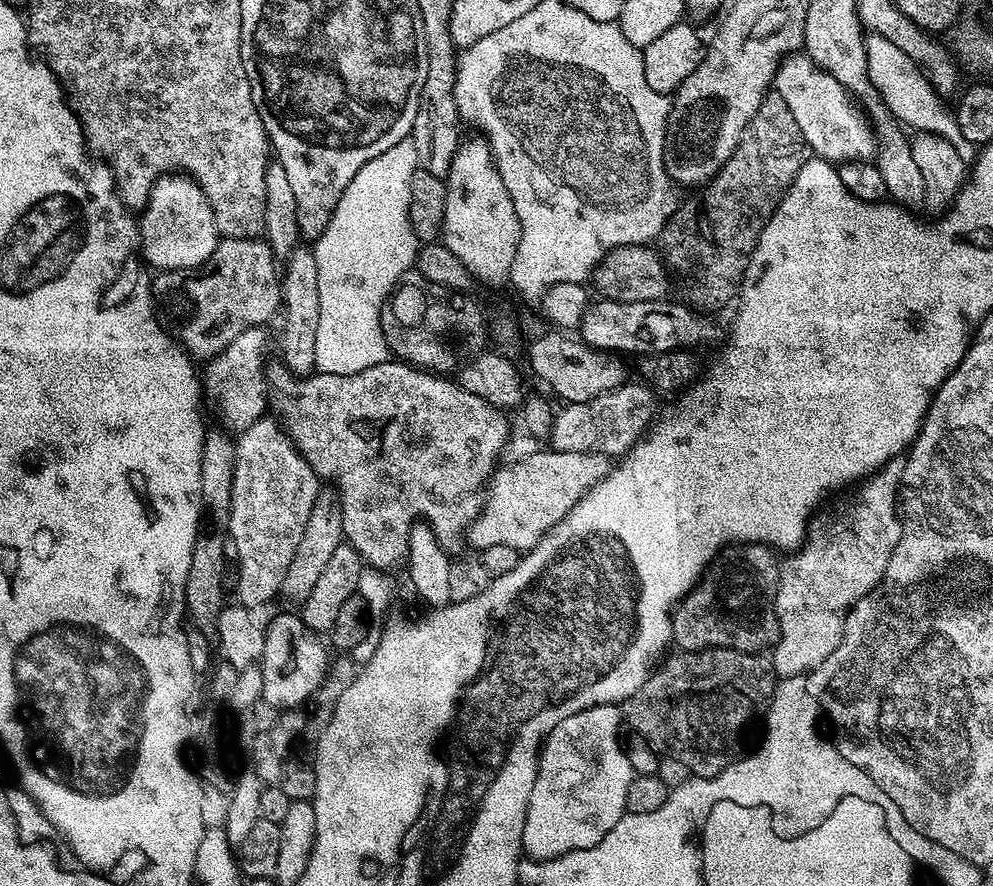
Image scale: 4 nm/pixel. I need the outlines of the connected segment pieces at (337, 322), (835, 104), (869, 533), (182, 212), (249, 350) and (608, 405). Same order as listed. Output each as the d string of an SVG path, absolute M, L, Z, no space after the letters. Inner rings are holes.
M411 139L398 142L390 150L386 150L382 154L378 154L378 158L370 158L370 162L366 162L366 166L362 166L362 170L358 170L358 174L354 174L354 178L350 182L350 186L346 186L346 190L342 194L342 198L338 202L338 206L332 211L330 222L326 226L324 233L314 241L314 251L318 268L318 297L319 297L319 323L318 334L315 335L314 358L316 359L315 371L317 373L325 372L326 374L342 374L349 376L350 374L358 374L362 370L366 370L375 364L381 364L390 359L388 351L388 343L382 334L382 322L380 321L380 308L384 305L388 298L388 293L399 284L401 278L410 271L413 271L416 263L416 254L418 251L418 239L414 230L411 228L410 214L408 207L410 206L410 182L411 176L416 171L418 165L416 162L416 152L412 149Z
M807 54L785 56L776 69L774 81L775 95L790 106L790 114L794 114L794 122L798 122L798 130L802 130L802 138L809 149L812 148L817 157L829 162L845 160L873 159L876 151L876 134L871 123L858 107L847 90L828 72L816 66Z
M892 459L883 468L873 472L871 476L859 481L858 487L855 489L856 501L848 504L841 510L837 516L832 516L829 520L813 519L810 524L809 531L805 541L799 548L791 553L792 561L785 563L780 569L780 581L778 582L778 590L776 591L776 613L778 614L778 622L780 623L780 637L776 643L776 647L771 649L770 659L772 661L772 670L777 677L785 676L804 676L812 673L816 667L822 662L826 662L826 658L830 658L830 654L834 654L834 650L838 650L838 646L844 637L844 627L846 626L846 618L851 612L852 607L862 599L863 596L869 596L875 588L880 585L880 580L884 576L886 566L890 562L890 558L894 554L894 550L900 541L900 530L902 527L902 517L898 511L898 501L900 500L900 473L902 464L899 459Z
M181 172L165 173L156 180L138 223L141 259L158 272L196 268L210 258L220 241L209 200L195 180Z
M263 327L247 328L226 346L217 356L211 357L202 368L202 392L216 403L220 411L220 420L229 433L242 433L248 426L263 417L269 405L270 389L264 377L266 355L264 347L268 344L268 336Z
M625 382L620 388L610 390L606 394L598 394L598 398L590 398L590 402L564 404L561 412L559 409L553 415L552 429L546 437L547 443L552 443L549 444L551 451L570 454L601 452L609 458L620 458L629 452L652 427L658 412L656 400L652 397L653 389L643 383L632 383Z

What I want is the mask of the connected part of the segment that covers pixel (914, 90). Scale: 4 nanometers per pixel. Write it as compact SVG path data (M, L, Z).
M873 35L867 41L867 46L868 77L884 99L885 106L892 111L892 117L899 120L905 129L929 132L942 137L950 142L950 146L954 146L954 150L958 150L958 158L962 158L965 166L971 165L976 158L977 145L962 138L962 130L958 130L955 115L944 116L942 97L932 87L932 81L928 79L924 69L887 36Z

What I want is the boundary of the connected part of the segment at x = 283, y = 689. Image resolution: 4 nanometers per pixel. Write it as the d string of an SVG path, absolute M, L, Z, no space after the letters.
M295 611L280 612L272 621L267 621L264 636L264 655L258 664L262 672L262 699L277 710L299 709L303 700L308 700L316 691L317 693L321 691L330 663L329 649L326 647L326 644L326 649L324 649L324 644L320 641L323 639L317 633L312 632L310 626L306 626L304 619Z

